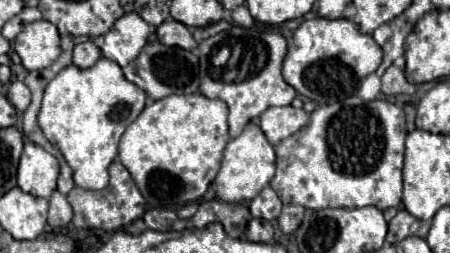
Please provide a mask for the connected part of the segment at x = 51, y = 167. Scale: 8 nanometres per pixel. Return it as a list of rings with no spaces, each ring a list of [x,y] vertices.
[[[26,143],[18,165],[18,187],[34,197],[50,199],[60,175],[58,159],[44,147]]]

